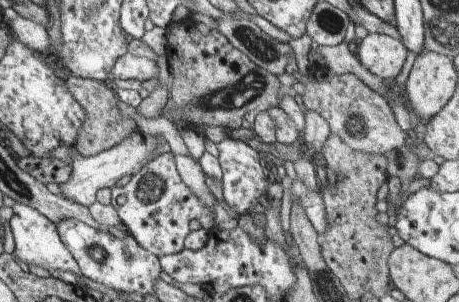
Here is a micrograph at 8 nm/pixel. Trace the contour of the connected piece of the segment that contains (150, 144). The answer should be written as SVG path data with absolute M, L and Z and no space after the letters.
M137 130L131 136L122 139L120 143L91 156L91 158L83 158L77 151L76 146L69 147L69 152L72 156L73 172L71 172L71 178L61 185L61 195L79 205L91 206L95 201L95 194L101 188L115 186L124 176L132 177L143 166L147 166L155 158L155 151L160 140L165 141L165 138L161 135L145 135Z

